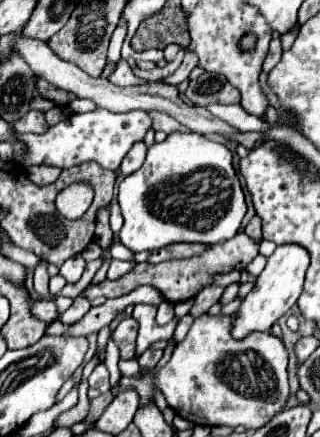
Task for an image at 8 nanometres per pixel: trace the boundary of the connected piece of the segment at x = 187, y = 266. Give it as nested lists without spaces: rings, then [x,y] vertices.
[[[239,232],[235,238],[231,238],[231,240],[223,242],[223,244],[211,246],[201,256],[169,260],[169,262],[155,264],[155,266],[151,266],[149,262],[143,262],[143,264],[137,264],[129,274],[121,276],[119,280],[103,280],[103,282],[97,285],[91,284],[82,293],[90,301],[101,296],[105,298],[117,298],[121,294],[131,292],[137,286],[151,284],[151,286],[155,286],[155,288],[161,290],[161,294],[163,294],[165,300],[169,300],[169,302],[183,302],[183,300],[191,298],[195,292],[199,292],[203,286],[209,286],[213,274],[245,268],[259,254],[259,244],[261,244],[261,240],[253,240],[245,232]]]

